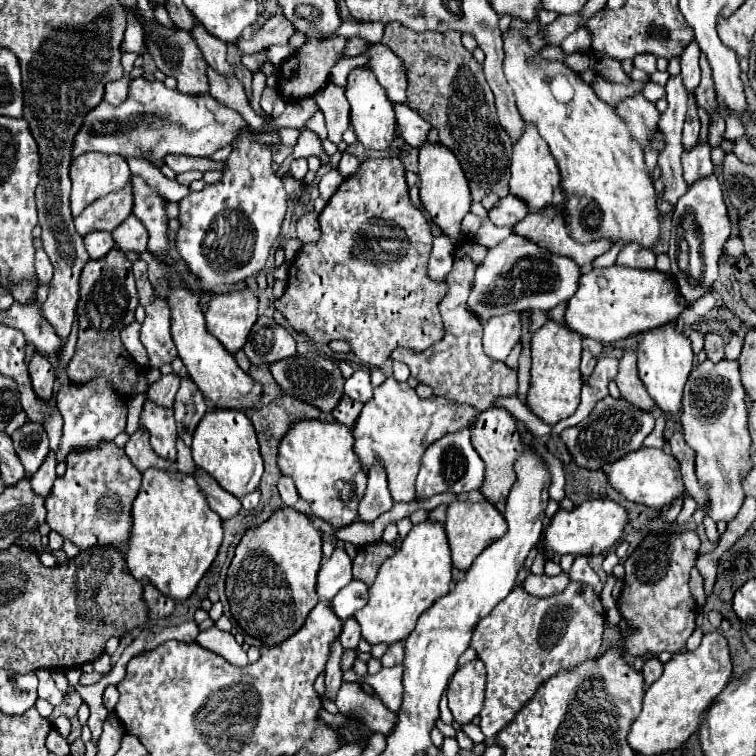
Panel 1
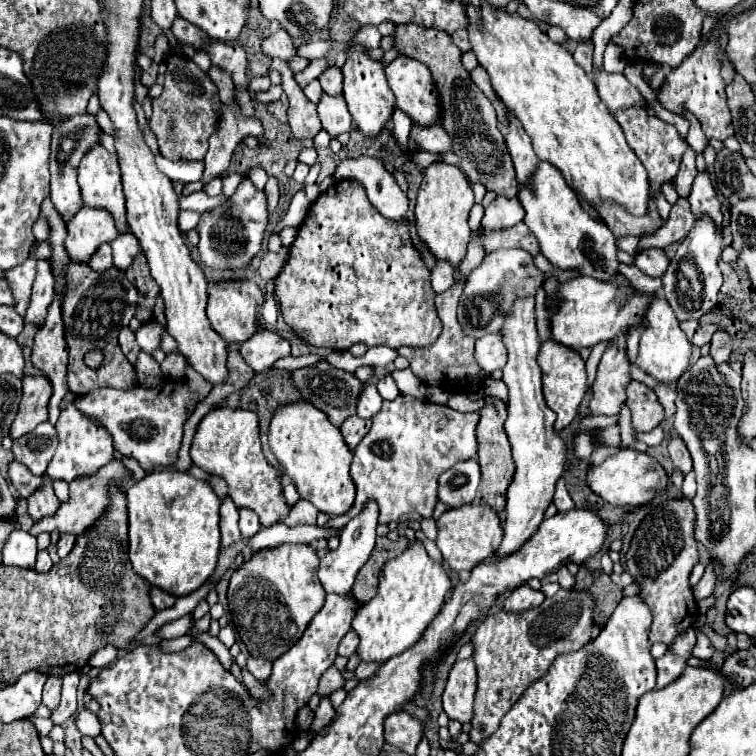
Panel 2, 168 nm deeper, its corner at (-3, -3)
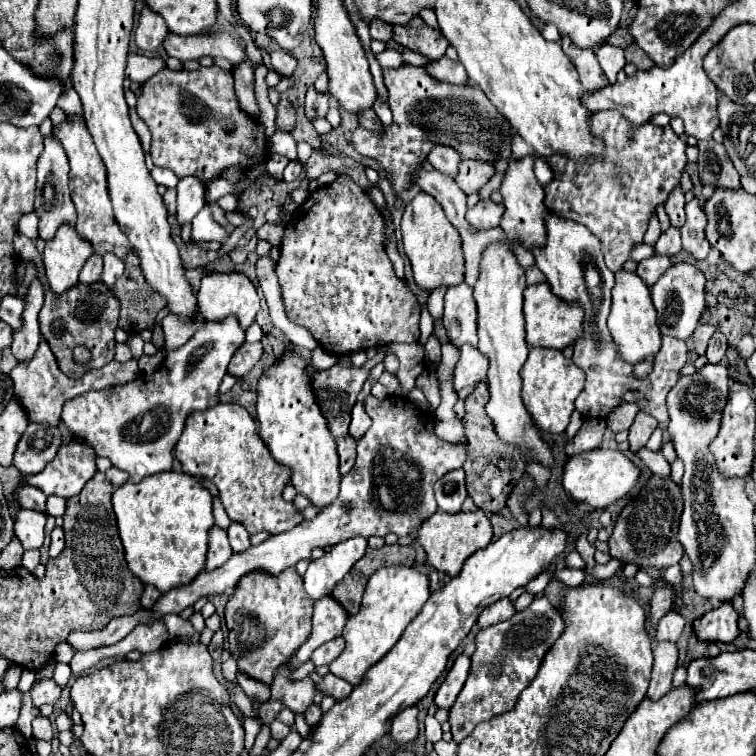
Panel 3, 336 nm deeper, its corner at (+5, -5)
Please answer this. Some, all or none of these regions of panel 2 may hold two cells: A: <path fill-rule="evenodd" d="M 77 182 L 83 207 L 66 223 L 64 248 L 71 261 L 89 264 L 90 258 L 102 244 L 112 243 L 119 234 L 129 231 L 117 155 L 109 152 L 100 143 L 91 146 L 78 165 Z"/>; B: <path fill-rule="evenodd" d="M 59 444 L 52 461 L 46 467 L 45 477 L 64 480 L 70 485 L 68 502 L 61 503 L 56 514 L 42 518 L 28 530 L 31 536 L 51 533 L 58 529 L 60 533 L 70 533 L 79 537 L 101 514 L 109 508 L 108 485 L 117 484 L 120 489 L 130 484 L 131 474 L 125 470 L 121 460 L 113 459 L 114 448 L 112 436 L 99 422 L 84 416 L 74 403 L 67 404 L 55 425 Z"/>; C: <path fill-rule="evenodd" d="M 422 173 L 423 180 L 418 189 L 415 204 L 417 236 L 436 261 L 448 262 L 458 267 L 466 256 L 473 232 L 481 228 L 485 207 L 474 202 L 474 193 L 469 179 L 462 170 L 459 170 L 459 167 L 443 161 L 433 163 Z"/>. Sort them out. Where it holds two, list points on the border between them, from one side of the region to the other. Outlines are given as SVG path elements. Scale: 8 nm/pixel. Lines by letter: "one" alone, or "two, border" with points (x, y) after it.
A: two, border (83, 206), (105, 209), (114, 219), (115, 229), (119, 233)
B: two, border (112, 460), (92, 475), (76, 477), (70, 485)
C: two, border (474, 202), (468, 213), (468, 226), (473, 231)

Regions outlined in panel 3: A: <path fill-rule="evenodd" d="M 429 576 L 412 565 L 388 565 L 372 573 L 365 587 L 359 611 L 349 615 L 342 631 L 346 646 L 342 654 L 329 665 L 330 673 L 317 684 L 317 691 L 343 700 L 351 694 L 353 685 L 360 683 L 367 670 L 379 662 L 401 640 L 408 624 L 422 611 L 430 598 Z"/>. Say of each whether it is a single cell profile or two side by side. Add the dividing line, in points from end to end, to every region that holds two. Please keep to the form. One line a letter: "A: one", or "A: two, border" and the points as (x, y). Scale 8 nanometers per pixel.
A: two, border (330, 673), (346, 679), (352, 685)

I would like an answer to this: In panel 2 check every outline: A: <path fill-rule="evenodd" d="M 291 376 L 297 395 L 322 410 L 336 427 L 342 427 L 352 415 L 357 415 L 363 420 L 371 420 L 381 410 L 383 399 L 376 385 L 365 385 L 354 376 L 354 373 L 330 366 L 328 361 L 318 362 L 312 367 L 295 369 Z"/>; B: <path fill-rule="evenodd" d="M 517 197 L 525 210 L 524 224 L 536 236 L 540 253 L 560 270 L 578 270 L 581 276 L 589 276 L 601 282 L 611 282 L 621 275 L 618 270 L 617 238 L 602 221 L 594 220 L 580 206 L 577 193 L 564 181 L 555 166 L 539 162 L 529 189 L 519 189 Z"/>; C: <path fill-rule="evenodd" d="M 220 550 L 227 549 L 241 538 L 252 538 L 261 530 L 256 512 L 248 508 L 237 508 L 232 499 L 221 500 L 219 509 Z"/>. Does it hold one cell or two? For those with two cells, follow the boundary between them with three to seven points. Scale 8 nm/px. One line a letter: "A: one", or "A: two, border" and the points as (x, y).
A: two, border (365, 385), (356, 398), (357, 414)
B: one
C: two, border (239, 509), (238, 529), (241, 537)

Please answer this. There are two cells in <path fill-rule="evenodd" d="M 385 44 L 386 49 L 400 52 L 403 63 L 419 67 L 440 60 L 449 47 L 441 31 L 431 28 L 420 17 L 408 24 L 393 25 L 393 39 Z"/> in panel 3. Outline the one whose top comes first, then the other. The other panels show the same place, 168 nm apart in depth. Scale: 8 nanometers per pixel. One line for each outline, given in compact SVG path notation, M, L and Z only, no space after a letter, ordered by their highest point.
M420 17L409 20L408 24L393 25L393 39L431 62L445 56L449 47L441 31L431 28Z
M394 39L389 40L389 42L386 42L385 44L386 49L400 52L403 58L403 63L419 67L423 67L425 64L428 64L428 58L422 56L421 54L417 54L416 52L410 50L410 48L406 48L406 46L400 44L399 42L395 42Z

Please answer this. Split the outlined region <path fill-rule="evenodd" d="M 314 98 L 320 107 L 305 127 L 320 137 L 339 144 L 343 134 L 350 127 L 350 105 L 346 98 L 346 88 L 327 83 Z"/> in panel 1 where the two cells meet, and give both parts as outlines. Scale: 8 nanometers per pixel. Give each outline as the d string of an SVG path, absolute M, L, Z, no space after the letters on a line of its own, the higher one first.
M327 83L314 98L324 115L329 141L339 144L343 134L350 127L350 105L346 98L346 88Z
M318 111L307 121L305 127L311 129L311 132L314 132L316 135L320 137L320 139L326 139L328 137L328 131L326 129L326 123L324 119L324 115L321 111Z

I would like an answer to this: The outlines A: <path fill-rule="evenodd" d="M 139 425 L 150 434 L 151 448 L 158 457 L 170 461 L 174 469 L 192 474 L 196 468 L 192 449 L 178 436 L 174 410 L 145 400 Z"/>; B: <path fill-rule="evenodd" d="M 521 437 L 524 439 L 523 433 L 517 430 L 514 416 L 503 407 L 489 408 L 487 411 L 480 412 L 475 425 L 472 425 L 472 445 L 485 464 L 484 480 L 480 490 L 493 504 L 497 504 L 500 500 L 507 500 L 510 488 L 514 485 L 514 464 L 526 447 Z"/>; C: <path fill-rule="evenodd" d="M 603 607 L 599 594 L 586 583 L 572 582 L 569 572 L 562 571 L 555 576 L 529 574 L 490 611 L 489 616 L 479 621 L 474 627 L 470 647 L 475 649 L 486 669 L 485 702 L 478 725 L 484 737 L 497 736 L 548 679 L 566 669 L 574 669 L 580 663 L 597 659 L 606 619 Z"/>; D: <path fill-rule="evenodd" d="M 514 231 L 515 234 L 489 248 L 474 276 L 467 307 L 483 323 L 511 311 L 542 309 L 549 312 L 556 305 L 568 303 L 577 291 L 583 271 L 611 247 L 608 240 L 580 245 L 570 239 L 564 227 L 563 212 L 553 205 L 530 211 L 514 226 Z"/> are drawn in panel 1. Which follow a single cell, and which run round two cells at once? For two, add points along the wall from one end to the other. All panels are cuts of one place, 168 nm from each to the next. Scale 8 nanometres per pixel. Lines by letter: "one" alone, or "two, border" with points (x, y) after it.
A: two, border (178, 436), (175, 439), (176, 458), (174, 465)
B: one
C: two, border (523, 582), (523, 588), (537, 596), (552, 595), (562, 590), (571, 582)
D: two, border (515, 234), (527, 236), (551, 251), (571, 256), (584, 269)

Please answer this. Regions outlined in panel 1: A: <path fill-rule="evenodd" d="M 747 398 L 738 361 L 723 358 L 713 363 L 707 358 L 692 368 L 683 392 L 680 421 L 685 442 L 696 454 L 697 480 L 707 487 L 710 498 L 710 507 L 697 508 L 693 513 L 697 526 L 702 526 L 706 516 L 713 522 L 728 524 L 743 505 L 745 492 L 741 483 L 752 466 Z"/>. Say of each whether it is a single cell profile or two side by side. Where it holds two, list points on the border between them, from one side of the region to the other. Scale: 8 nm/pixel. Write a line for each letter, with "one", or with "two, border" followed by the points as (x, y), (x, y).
A: one

